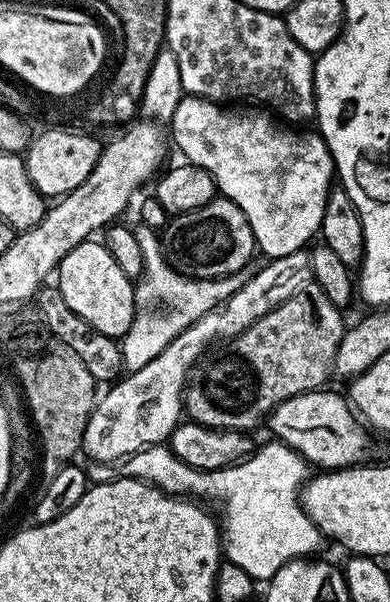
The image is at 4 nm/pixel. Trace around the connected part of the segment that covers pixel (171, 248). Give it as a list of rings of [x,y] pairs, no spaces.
[[[218,195],[197,212],[174,215],[159,232],[162,254],[173,269],[195,279],[215,279],[235,274],[255,255],[247,214],[226,196]]]

